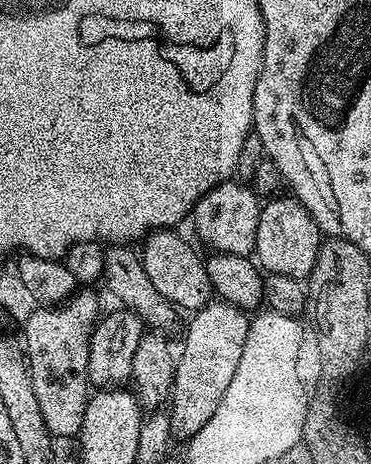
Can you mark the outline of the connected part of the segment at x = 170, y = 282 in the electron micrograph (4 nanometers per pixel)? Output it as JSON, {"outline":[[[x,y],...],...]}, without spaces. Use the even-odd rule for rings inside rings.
{"outline":[[[173,229],[153,230],[141,245],[141,261],[144,271],[150,276],[152,286],[176,308],[196,311],[213,299],[213,284],[207,275],[205,260],[191,244]]]}

